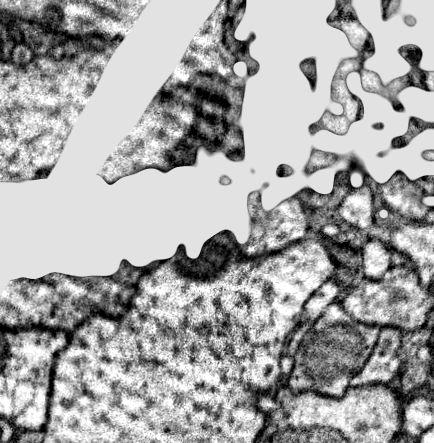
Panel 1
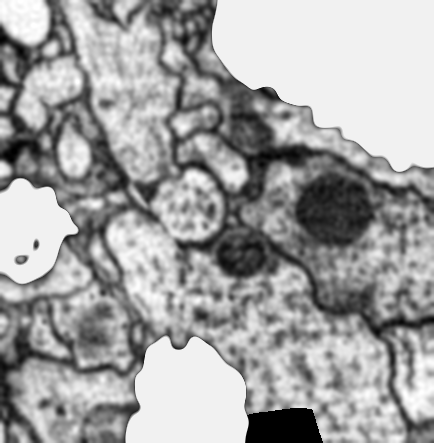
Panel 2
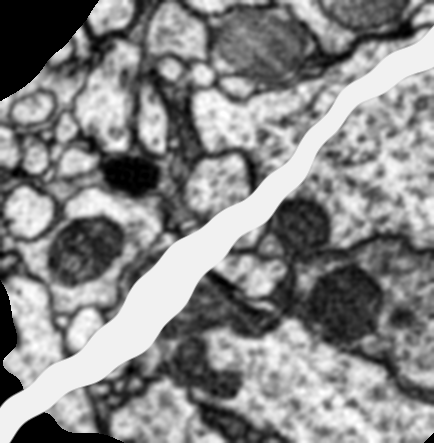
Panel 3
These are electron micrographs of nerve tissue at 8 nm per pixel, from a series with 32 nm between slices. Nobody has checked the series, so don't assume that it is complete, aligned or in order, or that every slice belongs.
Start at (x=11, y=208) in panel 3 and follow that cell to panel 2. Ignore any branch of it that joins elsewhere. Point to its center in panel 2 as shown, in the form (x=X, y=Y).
(x=49, y=83)

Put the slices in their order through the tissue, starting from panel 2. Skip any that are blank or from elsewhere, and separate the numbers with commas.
2, 1, 3

